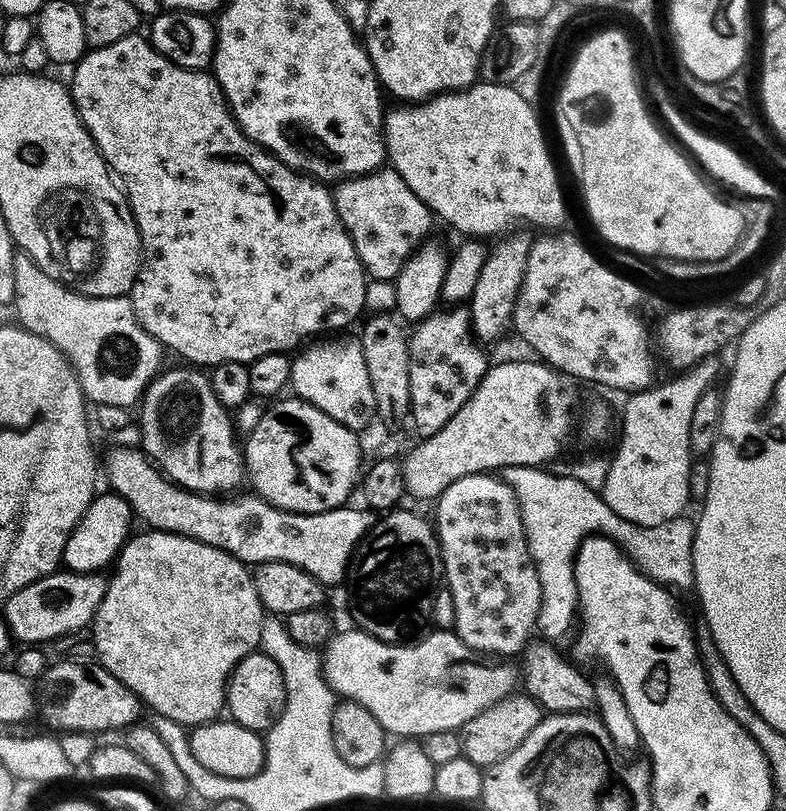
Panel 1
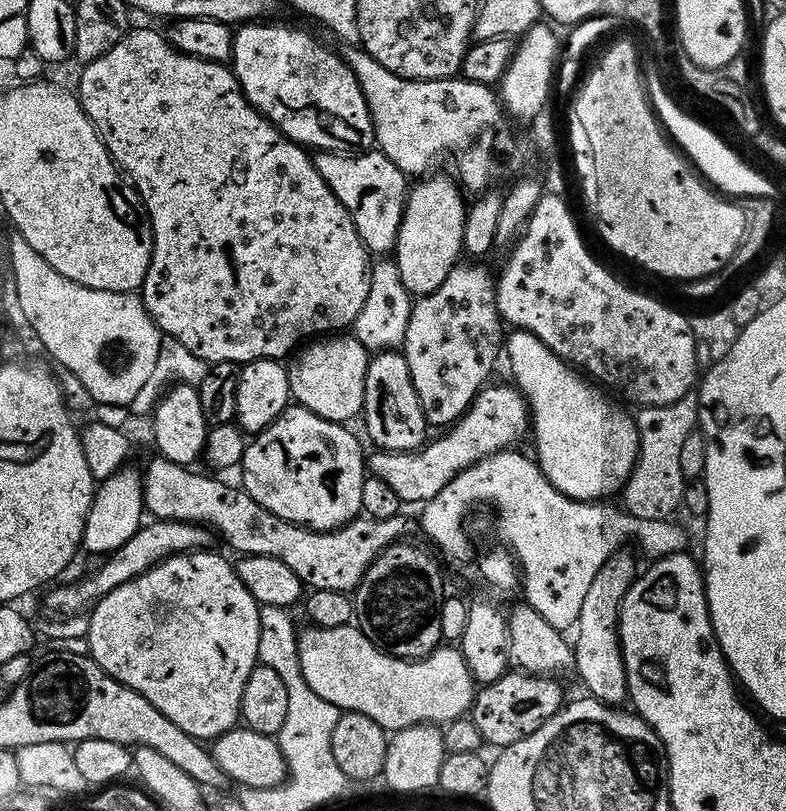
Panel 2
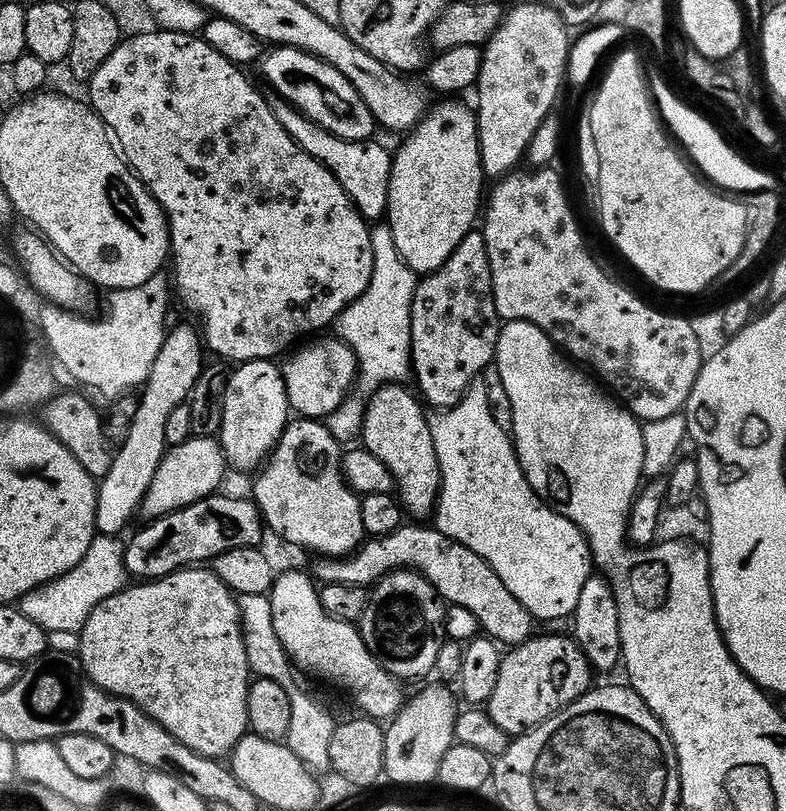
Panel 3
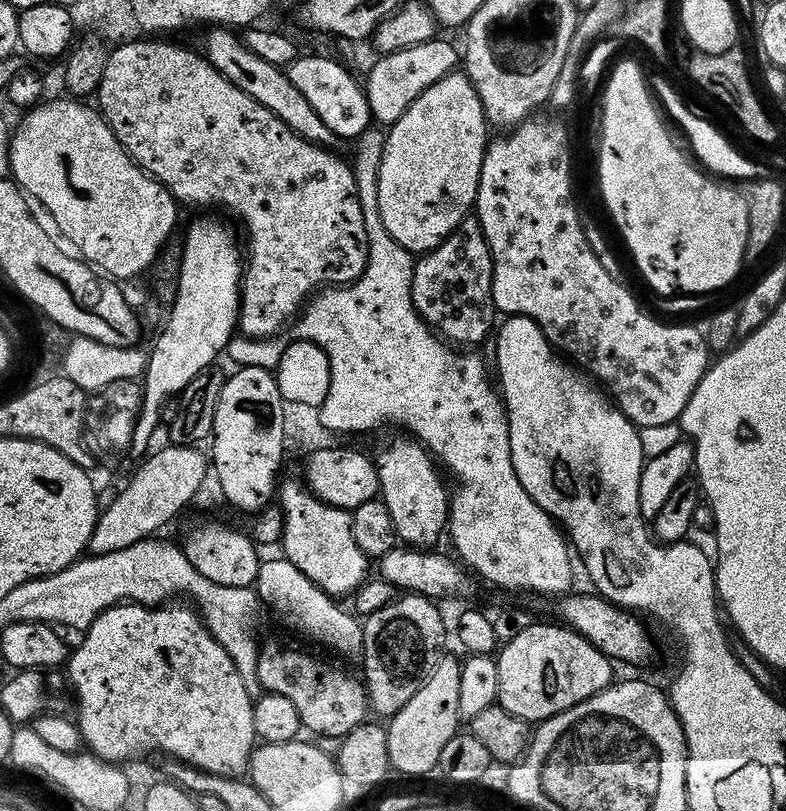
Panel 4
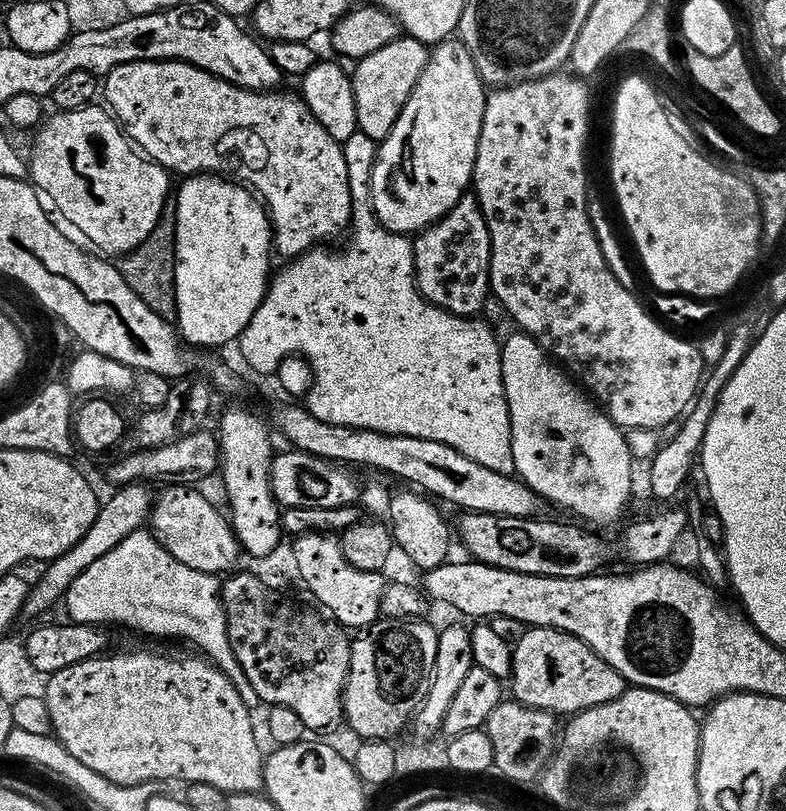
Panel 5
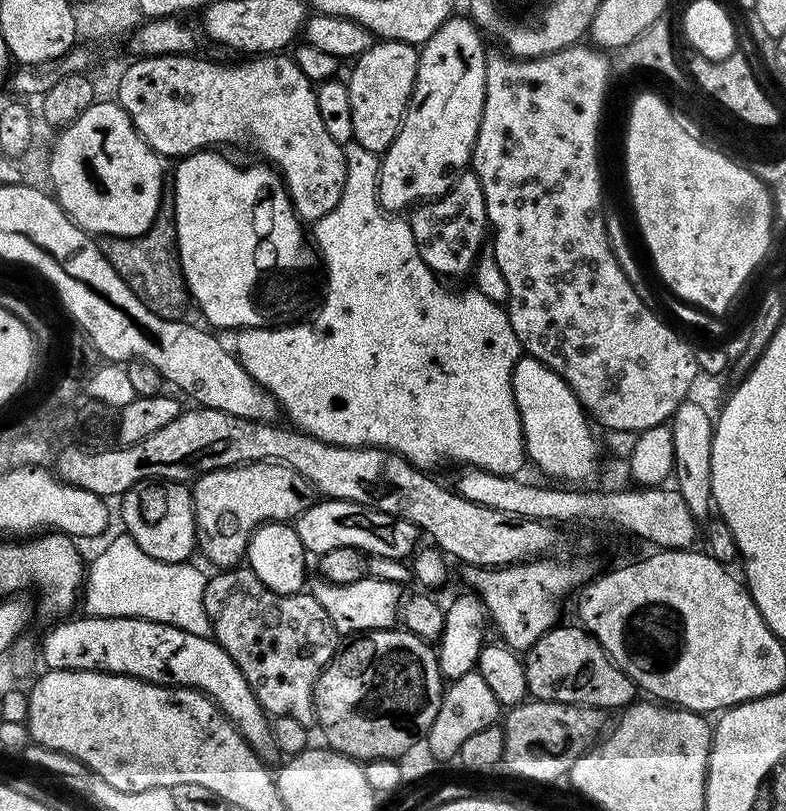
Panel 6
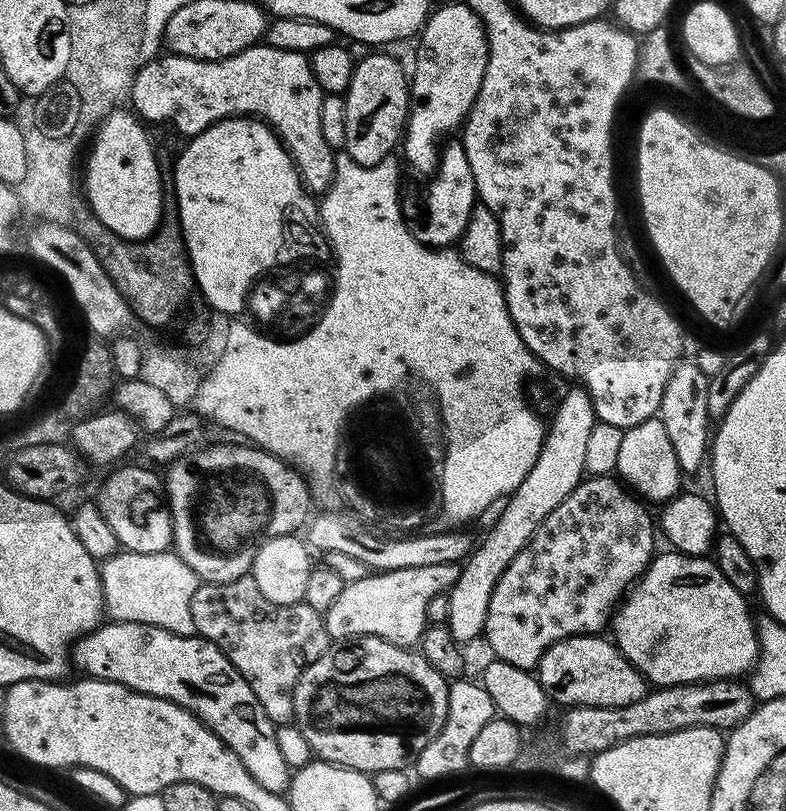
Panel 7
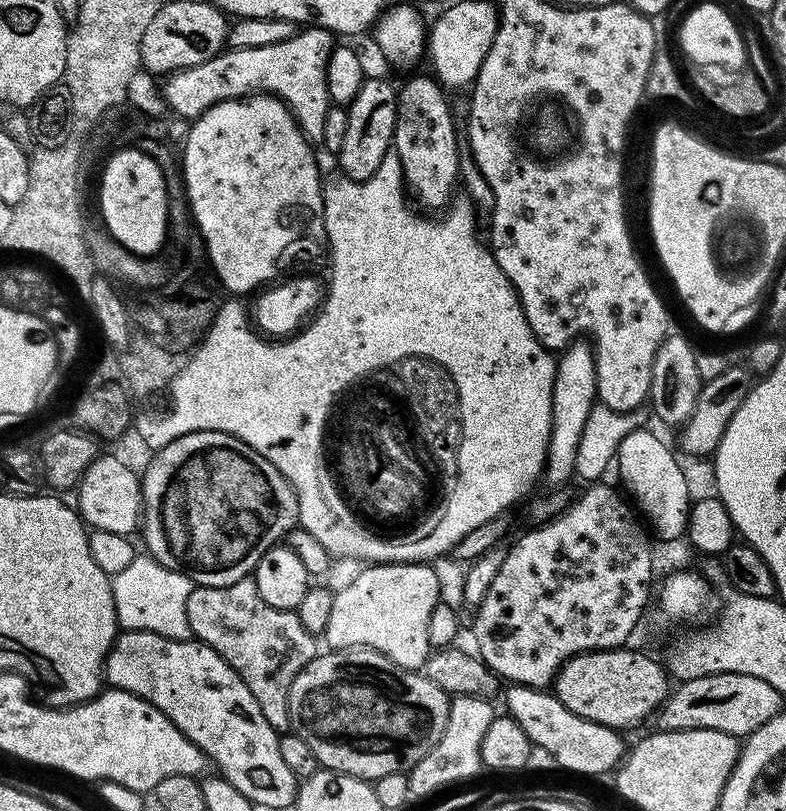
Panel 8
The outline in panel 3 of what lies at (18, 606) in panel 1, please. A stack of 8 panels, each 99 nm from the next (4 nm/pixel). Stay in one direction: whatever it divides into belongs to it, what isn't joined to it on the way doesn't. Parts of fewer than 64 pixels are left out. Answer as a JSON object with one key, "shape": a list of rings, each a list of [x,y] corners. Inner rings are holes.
{"shape":[[[213,494],[202,498],[198,502],[190,502],[190,506],[182,506],[170,514],[162,514],[149,519],[145,528],[140,528],[124,544],[124,565],[129,577],[137,581],[155,580],[158,576],[165,576],[176,571],[177,568],[189,566],[204,566],[215,556],[221,556],[235,548],[255,548],[266,536],[264,517],[260,515],[260,508],[255,500],[244,496],[220,496]]]}

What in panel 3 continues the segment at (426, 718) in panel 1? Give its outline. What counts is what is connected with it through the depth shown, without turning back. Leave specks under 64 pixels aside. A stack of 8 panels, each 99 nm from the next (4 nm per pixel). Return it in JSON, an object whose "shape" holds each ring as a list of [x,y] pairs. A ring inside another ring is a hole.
{"shape":[[[277,571],[272,587],[266,593],[278,642],[282,642],[289,661],[299,671],[301,668],[320,680],[329,680],[340,688],[348,688],[349,694],[356,699],[356,704],[360,707],[357,709],[363,715],[373,718],[395,716],[406,699],[406,692],[400,689],[403,688],[401,681],[391,676],[372,657],[355,623],[330,618],[330,614],[322,610],[317,585],[313,577],[307,571],[304,572]]]}

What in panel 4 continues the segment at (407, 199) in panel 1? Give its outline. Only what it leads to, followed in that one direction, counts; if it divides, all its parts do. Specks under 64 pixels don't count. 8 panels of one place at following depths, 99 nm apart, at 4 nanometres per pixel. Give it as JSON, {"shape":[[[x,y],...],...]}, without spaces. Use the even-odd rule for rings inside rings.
{"shape":[[[212,26],[207,30],[209,32],[208,37],[204,40],[202,55],[210,61],[214,70],[221,72],[230,82],[234,82],[234,86],[238,86],[238,90],[250,94],[250,98],[254,98],[254,102],[266,106],[266,110],[270,110],[278,118],[282,118],[282,122],[286,122],[286,126],[290,126],[290,130],[294,130],[294,134],[306,138],[311,144],[320,144],[329,150],[337,147],[335,144],[338,144],[338,137],[334,134],[334,130],[330,130],[330,126],[326,126],[326,122],[322,122],[322,118],[318,118],[318,114],[314,114],[314,106],[310,106],[310,102],[306,102],[302,90],[298,90],[298,86],[294,86],[294,82],[290,82],[285,69],[265,62],[263,58],[258,58],[258,54],[254,54],[254,50],[245,46],[243,39],[237,33],[236,36],[232,33],[235,31],[231,27]]]}

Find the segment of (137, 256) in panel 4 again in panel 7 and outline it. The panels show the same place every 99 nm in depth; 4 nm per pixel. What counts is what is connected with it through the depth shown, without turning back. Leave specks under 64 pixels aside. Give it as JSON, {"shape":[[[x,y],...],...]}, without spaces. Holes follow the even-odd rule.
{"shape":[[[115,110],[104,117],[91,137],[83,195],[95,216],[114,234],[128,240],[145,240],[158,226],[162,210],[157,149],[148,141],[145,125],[131,111],[122,111]]]}

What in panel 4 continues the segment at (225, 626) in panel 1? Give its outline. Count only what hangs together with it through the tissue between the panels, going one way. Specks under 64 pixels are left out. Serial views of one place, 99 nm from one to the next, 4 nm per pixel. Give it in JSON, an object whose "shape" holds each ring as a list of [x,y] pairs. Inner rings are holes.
{"shape":[[[131,602],[115,604],[113,608],[108,608],[102,614],[98,614],[98,618],[94,618],[92,625],[83,629],[81,636],[84,637],[81,638],[80,645],[71,649],[66,661],[66,669],[68,668],[69,677],[67,676],[67,679],[70,681],[71,691],[72,688],[76,691],[77,704],[74,721],[80,728],[83,747],[91,755],[97,756],[99,760],[106,760],[110,764],[119,765],[129,758],[147,757],[147,752],[156,752],[161,748],[165,752],[163,754],[165,757],[180,760],[183,764],[192,764],[195,768],[200,768],[210,774],[240,778],[249,771],[252,753],[258,744],[254,730],[254,710],[252,709],[254,696],[253,693],[248,693],[249,685],[242,678],[242,674],[238,674],[230,654],[226,654],[223,646],[208,633],[208,629],[205,628],[204,621],[201,620],[200,613],[196,611],[195,607],[184,602],[165,602],[159,606]]]}

